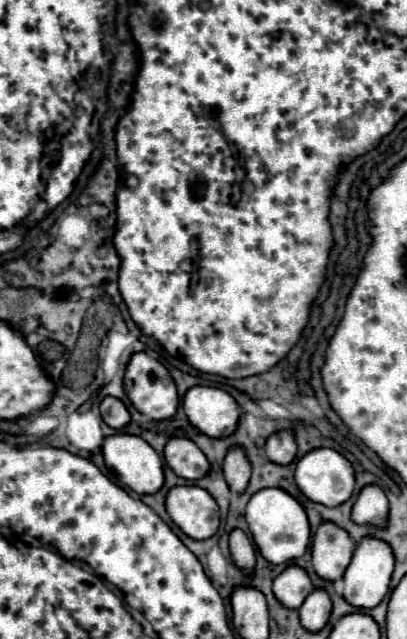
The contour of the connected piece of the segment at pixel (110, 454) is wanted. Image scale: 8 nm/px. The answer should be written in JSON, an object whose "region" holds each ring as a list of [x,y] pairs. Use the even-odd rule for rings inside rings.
{"region":[[[126,433],[110,435],[110,437],[104,439],[102,455],[104,455],[106,465],[116,471],[120,483],[126,485],[126,487],[130,487],[130,489],[132,489],[134,493],[138,493],[138,495],[156,493],[156,491],[164,485],[164,471],[162,471],[160,455],[158,455],[142,437],[126,435]]]}

